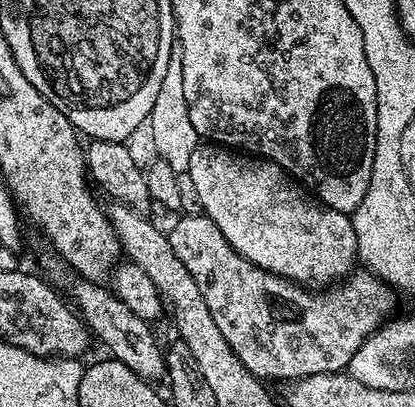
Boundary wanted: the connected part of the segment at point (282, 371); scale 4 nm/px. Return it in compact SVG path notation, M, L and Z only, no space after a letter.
M202 212L183 215L180 218L167 233L169 243L173 247L173 255L177 255L177 259L185 263L189 275L193 275L193 283L197 283L198 289L201 290L201 299L205 299L205 307L209 307L213 323L217 323L221 335L225 335L225 343L233 347L237 359L245 363L248 371L264 382L271 383L276 377L279 381L290 383L309 375L344 372L353 355L357 355L361 343L365 343L365 339L376 333L384 321L396 312L396 290L371 272L352 272L336 293L312 291L298 281L270 273L254 262L247 261L231 246L229 239L221 235L221 227L217 227L217 223L213 223L213 219L209 219Z

